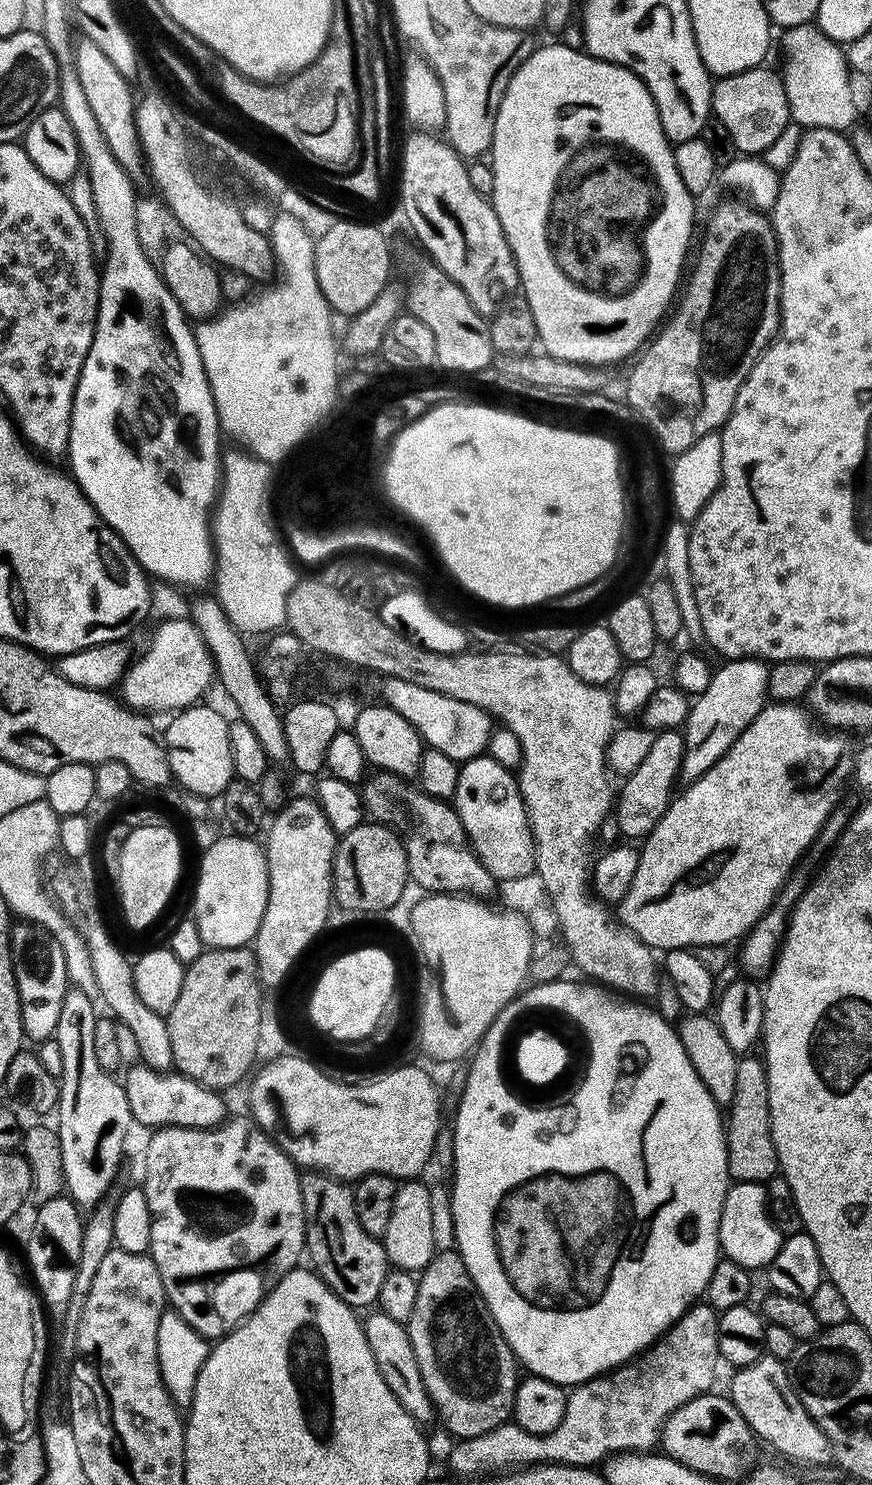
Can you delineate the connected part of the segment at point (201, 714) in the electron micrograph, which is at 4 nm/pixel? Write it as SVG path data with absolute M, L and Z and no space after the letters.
M205 706L183 709L171 717L168 728L163 729L168 745L168 761L172 779L181 784L185 793L205 798L219 797L234 779L232 751L230 750L229 721L220 712Z

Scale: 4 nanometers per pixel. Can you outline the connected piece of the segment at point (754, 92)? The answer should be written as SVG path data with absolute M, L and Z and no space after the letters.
M761 66L719 77L712 85L711 115L726 126L737 153L759 157L774 144L791 121L783 75L779 71L771 72L768 66Z

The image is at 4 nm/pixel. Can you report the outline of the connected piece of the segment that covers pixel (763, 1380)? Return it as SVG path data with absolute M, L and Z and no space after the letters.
M767 1354L760 1357L759 1366L751 1368L741 1368L735 1373L736 1377L732 1380L732 1392L730 1398L738 1406L738 1410L742 1414L742 1418L746 1418L746 1422L750 1426L753 1436L757 1441L769 1444L776 1452L781 1452L788 1460L797 1460L800 1464L832 1464L834 1457L832 1447L826 1438L826 1434L814 1422L814 1418L810 1418L810 1414L806 1410L806 1406L802 1406L802 1402L798 1398L794 1387L794 1380L791 1375L788 1376L783 1372L778 1361Z

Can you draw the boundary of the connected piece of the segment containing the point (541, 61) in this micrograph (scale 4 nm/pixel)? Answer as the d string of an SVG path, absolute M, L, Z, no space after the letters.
M557 42L548 44L545 48L537 47L532 56L526 58L513 73L504 90L501 105L498 106L497 121L494 122L490 149L494 190L490 201L497 212L498 221L501 222L502 234L509 243L514 262L517 263L519 291L524 292L523 303L527 304L536 323L539 347L547 355L566 362L616 366L619 365L619 360L626 359L628 355L631 357L665 319L681 283L680 271L684 268L684 255L692 240L692 219L696 216L696 208L692 205L695 204L694 197L688 193L686 186L682 186L682 177L678 175L678 166L674 166L672 150L673 145L662 130L662 122L658 118L658 110L654 106L650 90L629 68L599 60L580 48L569 48L567 44Z

